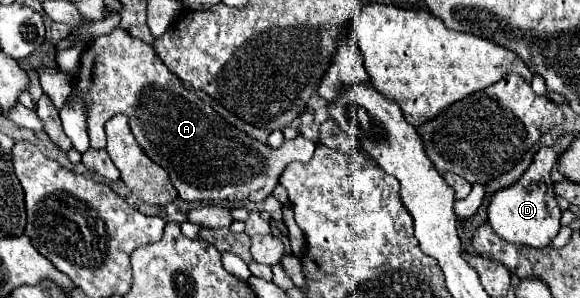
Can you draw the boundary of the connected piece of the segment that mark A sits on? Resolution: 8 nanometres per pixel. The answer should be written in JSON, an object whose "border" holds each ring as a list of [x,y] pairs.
{"border":[[[114,28],[110,34],[104,34],[96,40],[92,40],[82,56],[80,62],[72,74],[72,90],[68,96],[68,102],[82,100],[86,108],[86,124],[88,124],[88,138],[90,146],[96,150],[106,148],[106,122],[114,114],[126,114],[130,130],[138,142],[138,146],[146,152],[146,156],[160,164],[168,174],[172,184],[176,186],[182,200],[252,200],[260,202],[264,200],[278,184],[278,178],[282,170],[294,162],[294,160],[310,160],[316,144],[310,142],[304,136],[298,136],[294,140],[286,140],[280,150],[272,150],[268,144],[262,144],[238,128],[230,126],[226,120],[222,120],[212,106],[204,104],[192,90],[184,88],[182,80],[176,78],[162,62],[156,58],[152,46],[146,42],[132,38],[126,30]]]}

